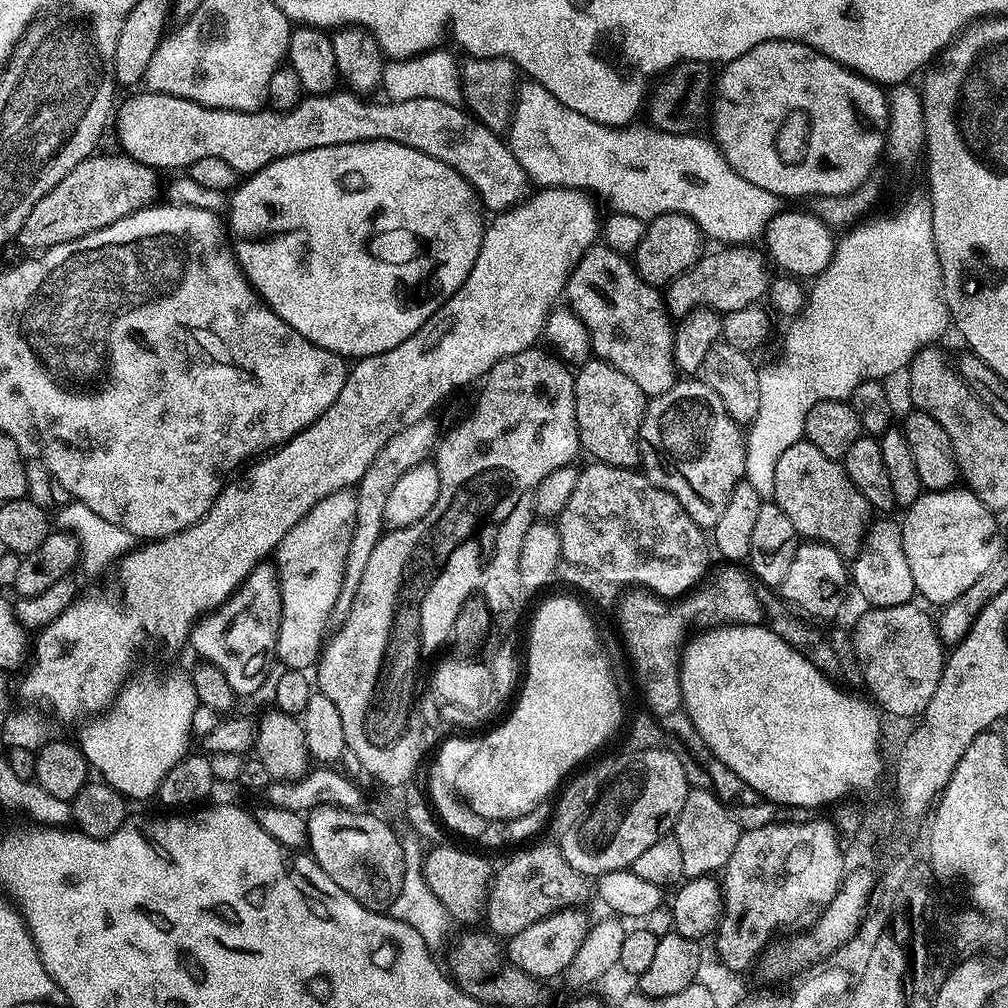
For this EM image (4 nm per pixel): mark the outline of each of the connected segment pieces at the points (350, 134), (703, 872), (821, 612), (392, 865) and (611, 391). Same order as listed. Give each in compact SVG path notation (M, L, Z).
M336 90L322 96L307 95L288 112L273 112L269 108L257 112L230 111L203 107L190 99L166 95L164 92L145 91L130 99L116 116L118 136L123 153L129 158L153 170L186 170L204 158L220 158L238 174L248 176L266 168L272 161L283 160L290 154L313 152L322 146L359 143L390 143L410 146L412 151L430 154L438 162L446 162L476 191L477 197L489 213L499 214L523 205L529 195L530 181L526 170L514 158L511 148L497 133L488 129L481 120L463 107L447 104L438 98L406 98L405 100L381 100L370 102L357 93Z
M706 788L691 789L682 806L682 814L678 814L674 829L682 854L682 870L685 877L711 877L719 873L728 865L730 854L734 854L734 846L738 846L740 834L738 822L726 805L716 797L715 791Z
M805 539L797 543L794 562L790 562L790 570L778 586L778 592L793 609L809 617L836 616L844 604L844 595L850 592L849 561L834 546L821 540Z
M323 807L313 808L307 813L308 817L308 842L307 851L310 853L317 866L350 898L354 898L357 904L361 904L370 912L387 913L403 882L403 852L399 846L398 838L395 837L387 819L379 820L376 816L370 816L366 810L348 811L344 808Z
M589 358L574 372L576 395L576 425L580 446L592 455L593 461L613 464L619 468L636 468L640 464L640 423L644 417L646 397L638 385L622 370L599 358Z

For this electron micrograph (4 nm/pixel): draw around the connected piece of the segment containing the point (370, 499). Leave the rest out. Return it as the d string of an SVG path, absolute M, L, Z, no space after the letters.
M435 419L419 420L414 426L406 426L386 444L382 450L378 450L378 458L370 462L366 474L362 474L359 484L354 489L356 498L356 513L354 514L354 535L350 537L350 550L346 550L346 562L342 574L342 588L338 590L338 598L334 601L334 608L330 610L329 625L339 626L350 614L350 606L354 606L354 594L358 594L358 582L362 582L362 573L370 559L370 553L374 546L378 546L380 537L386 531L384 515L386 514L386 502L398 478L406 474L414 466L425 463L433 455L438 443L436 436Z

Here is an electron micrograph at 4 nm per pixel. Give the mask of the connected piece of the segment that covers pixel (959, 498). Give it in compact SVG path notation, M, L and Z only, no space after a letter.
M954 486L946 492L921 491L905 512L908 513L900 529L906 562L910 562L917 593L935 606L949 604L958 594L966 594L1001 555L996 537L997 517L967 487Z

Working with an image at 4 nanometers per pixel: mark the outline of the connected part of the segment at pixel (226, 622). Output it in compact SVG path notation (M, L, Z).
M271 563L259 564L240 584L236 593L216 611L197 621L192 629L190 648L200 655L201 661L211 664L226 674L226 682L236 691L237 697L244 698L256 692L268 676L268 663L273 663L280 629L280 581Z

